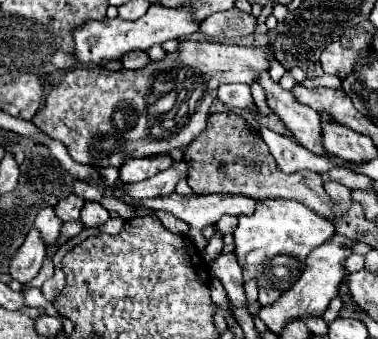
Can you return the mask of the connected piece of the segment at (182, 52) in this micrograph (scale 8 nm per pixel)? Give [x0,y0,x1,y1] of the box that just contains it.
[32,41,274,169]

